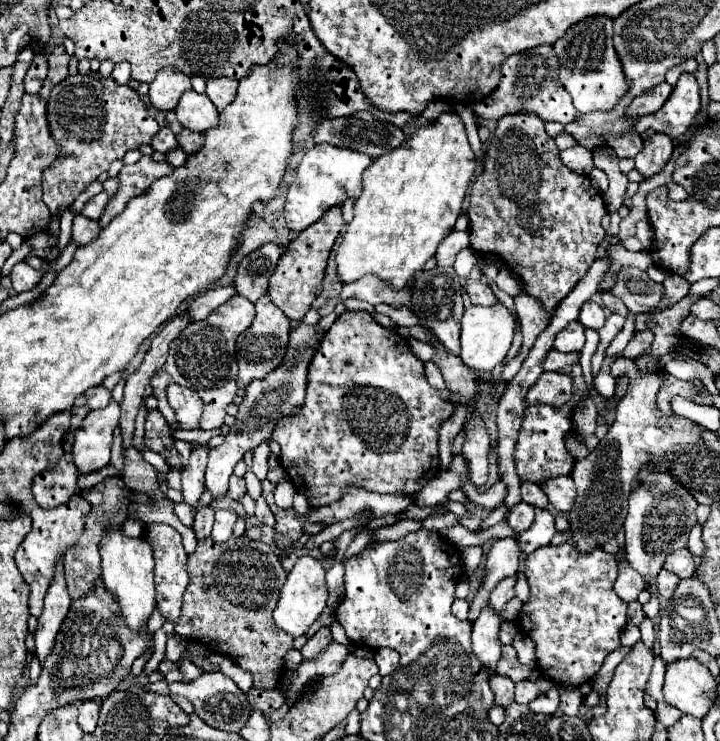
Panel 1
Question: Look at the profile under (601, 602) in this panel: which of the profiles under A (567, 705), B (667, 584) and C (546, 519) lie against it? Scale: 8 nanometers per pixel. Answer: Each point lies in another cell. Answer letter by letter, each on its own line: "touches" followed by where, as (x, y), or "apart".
A: touches (569, 686)
B: apart
C: touches (538, 548)

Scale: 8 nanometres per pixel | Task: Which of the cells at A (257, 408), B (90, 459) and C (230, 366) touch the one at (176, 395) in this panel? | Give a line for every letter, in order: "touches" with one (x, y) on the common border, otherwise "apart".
A: apart
B: apart
C: touches (172, 408)

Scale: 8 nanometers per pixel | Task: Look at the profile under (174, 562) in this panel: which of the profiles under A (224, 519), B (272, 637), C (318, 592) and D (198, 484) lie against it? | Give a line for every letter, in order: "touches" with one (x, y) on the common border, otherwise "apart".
A: apart
B: touches (185, 589)
C: apart
D: apart

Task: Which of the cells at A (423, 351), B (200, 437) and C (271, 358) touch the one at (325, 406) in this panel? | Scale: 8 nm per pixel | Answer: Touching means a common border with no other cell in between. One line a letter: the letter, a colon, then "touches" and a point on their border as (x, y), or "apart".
A: touches (413, 352)
B: apart
C: apart

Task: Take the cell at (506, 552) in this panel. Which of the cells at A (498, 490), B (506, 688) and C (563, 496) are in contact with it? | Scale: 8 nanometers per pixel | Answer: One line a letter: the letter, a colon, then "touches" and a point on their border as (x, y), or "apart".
A: apart
B: apart
C: apart

